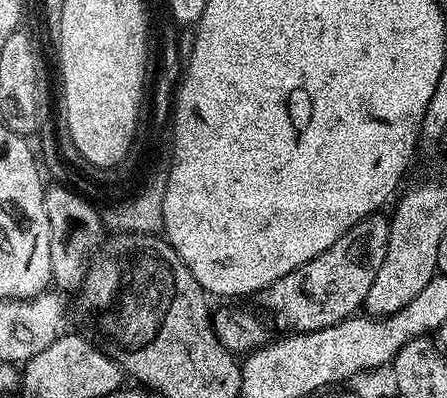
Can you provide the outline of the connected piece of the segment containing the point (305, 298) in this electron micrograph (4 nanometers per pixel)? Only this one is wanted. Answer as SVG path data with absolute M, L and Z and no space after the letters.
M372 215L357 222L333 247L321 255L298 265L289 275L281 275L261 294L263 305L275 316L283 331L312 333L330 325L339 325L347 317L360 312L359 304L372 296L377 271L385 263L385 251L389 247L390 220L383 215Z

